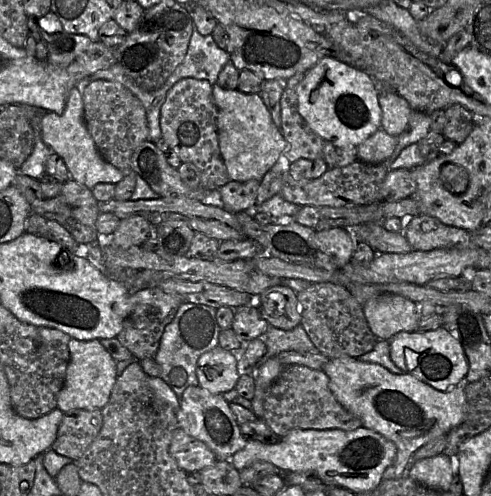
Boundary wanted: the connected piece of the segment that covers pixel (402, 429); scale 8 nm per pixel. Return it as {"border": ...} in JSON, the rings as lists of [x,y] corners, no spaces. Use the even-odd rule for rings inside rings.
{"border":[[[343,356],[331,358],[323,367],[329,378],[329,388],[336,400],[350,413],[358,417],[362,426],[373,430],[396,446],[396,457],[392,463],[396,478],[406,476],[412,454],[431,440],[447,435],[466,417],[465,387],[455,385],[447,391],[439,391],[411,374],[394,374],[385,367],[364,362],[357,357]]]}

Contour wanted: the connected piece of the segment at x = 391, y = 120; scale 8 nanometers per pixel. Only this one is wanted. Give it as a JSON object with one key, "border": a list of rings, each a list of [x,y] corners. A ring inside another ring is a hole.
{"border":[[[381,88],[378,102],[381,109],[380,128],[387,134],[398,137],[408,123],[412,111],[409,104],[388,88]]]}

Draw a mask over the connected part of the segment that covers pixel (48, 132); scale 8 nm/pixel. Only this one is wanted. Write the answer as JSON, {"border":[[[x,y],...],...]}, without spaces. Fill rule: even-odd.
{"border":[[[77,86],[70,90],[62,114],[50,111],[44,115],[41,121],[41,135],[45,144],[64,160],[70,178],[79,184],[93,189],[99,183],[117,184],[123,179],[124,174],[100,155],[87,130],[84,120],[83,98]]]}

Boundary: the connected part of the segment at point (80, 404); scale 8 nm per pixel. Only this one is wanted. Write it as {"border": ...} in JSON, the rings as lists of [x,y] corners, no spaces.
{"border":[[[71,338],[68,344],[70,360],[63,387],[58,393],[57,408],[63,413],[75,409],[101,410],[108,402],[116,382],[116,364],[100,340],[81,341]]]}

